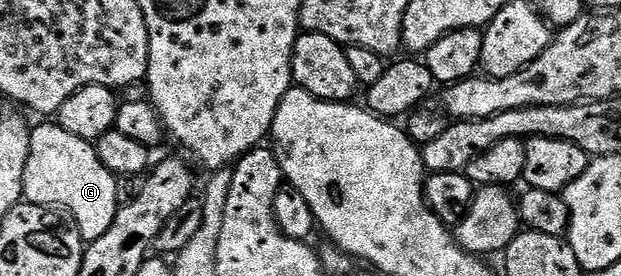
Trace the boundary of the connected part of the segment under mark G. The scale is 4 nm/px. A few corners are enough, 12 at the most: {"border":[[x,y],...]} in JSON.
{"border":[[54,122],[30,133],[22,195],[108,234],[118,177]]}

